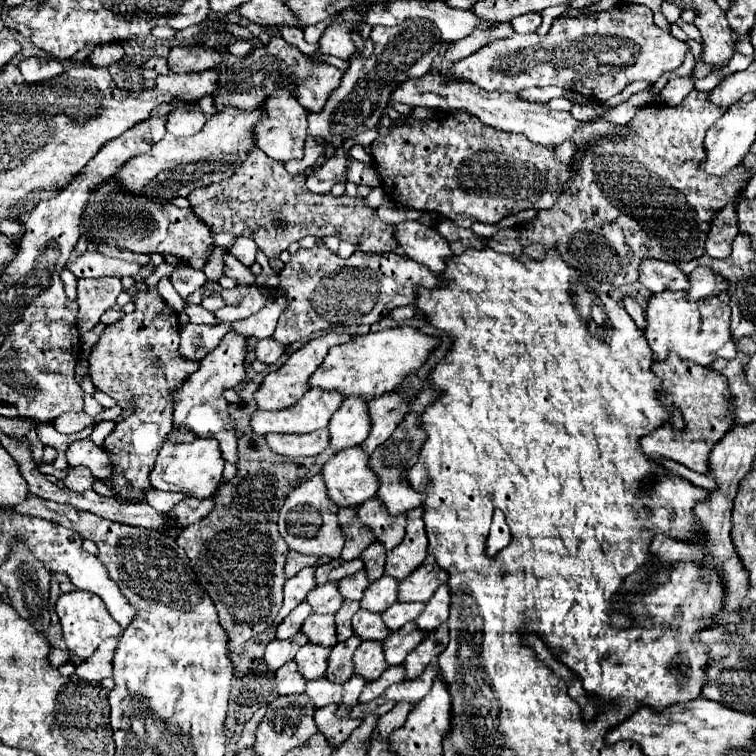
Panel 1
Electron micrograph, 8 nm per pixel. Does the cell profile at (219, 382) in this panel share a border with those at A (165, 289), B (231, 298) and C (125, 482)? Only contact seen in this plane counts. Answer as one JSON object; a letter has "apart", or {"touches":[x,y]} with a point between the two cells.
{"A":"apart","B":"apart","C":{"touches":[180,389]}}

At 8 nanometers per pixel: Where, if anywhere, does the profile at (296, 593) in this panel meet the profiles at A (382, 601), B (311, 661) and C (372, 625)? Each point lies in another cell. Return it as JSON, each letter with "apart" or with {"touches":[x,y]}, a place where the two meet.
{"A":"apart","B":"apart","C":"apart"}

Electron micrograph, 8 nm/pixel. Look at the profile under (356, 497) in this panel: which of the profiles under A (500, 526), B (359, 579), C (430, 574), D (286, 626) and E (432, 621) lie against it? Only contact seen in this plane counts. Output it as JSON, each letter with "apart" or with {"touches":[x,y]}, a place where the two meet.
{"A":"apart","B":"apart","C":"apart","D":"apart","E":"apart"}

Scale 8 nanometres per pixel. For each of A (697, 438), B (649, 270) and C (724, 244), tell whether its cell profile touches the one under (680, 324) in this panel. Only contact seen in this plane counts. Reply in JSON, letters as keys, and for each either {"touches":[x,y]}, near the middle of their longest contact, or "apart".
{"A":{"touches":[683,359]},"B":{"touches":[669,290]},"C":"apart"}

